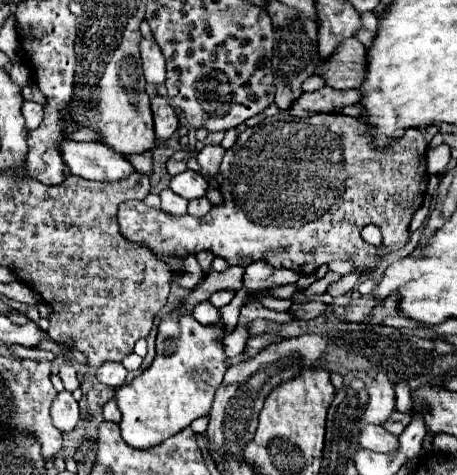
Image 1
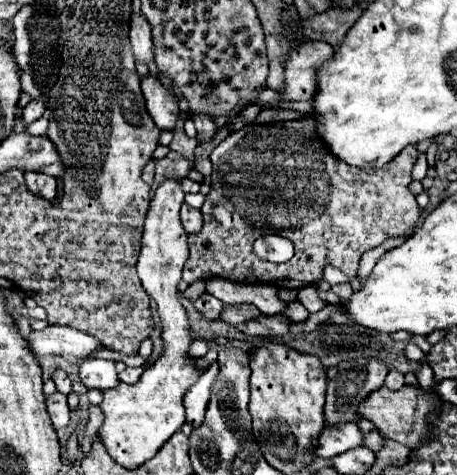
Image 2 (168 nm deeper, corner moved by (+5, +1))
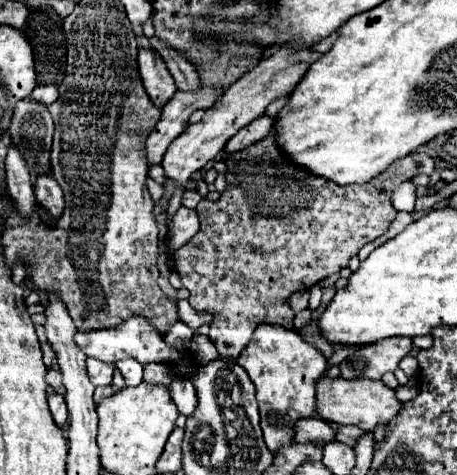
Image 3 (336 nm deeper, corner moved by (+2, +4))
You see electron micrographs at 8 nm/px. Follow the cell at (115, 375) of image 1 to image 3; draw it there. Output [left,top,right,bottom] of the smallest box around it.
[86,358,114,386]

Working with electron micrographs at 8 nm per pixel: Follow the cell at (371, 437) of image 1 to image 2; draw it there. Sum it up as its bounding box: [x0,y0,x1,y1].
[315,423,361,459]

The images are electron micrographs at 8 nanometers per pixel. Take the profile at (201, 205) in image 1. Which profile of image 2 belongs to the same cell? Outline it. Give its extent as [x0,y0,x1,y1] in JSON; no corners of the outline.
[181,203,203,233]

